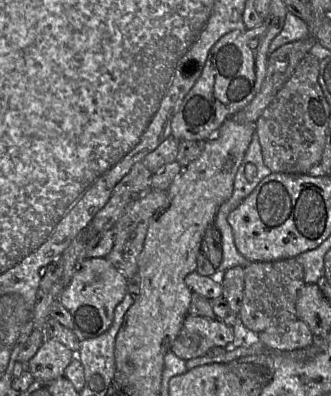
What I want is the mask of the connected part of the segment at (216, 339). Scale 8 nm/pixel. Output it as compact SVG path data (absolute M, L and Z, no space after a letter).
M187 314L171 351L188 360L204 356L213 347L226 347L234 341L234 330L223 319Z

